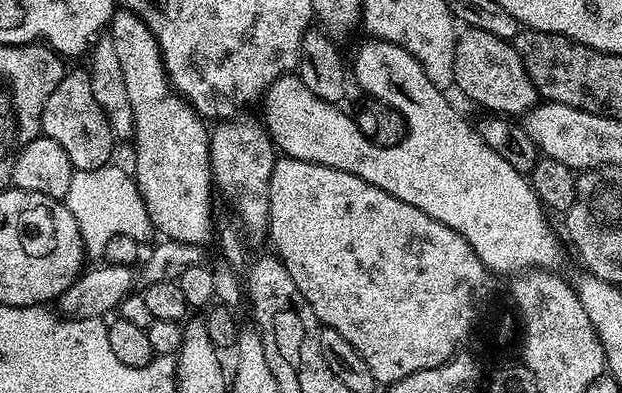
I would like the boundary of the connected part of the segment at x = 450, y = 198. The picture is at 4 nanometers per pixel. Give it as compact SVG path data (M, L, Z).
M364 39L364 44L355 52L355 68L353 64L353 80L368 92L372 101L388 104L394 112L398 112L407 123L407 137L392 148L378 148L375 156L375 176L379 180L371 183L371 176L363 180L386 192L392 192L401 202L409 202L409 206L417 206L425 214L439 218L447 208L447 216L442 217L445 226L449 226L457 234L461 234L469 242L469 246L479 255L484 269L495 272L518 273L520 270L555 270L563 252L559 249L559 240L547 221L548 213L539 196L531 186L530 179L524 173L513 170L501 154L493 154L485 142L481 142L478 131L458 112L451 108L446 112L439 105L437 89L434 82L425 74L425 70L417 60L403 48L384 40Z

